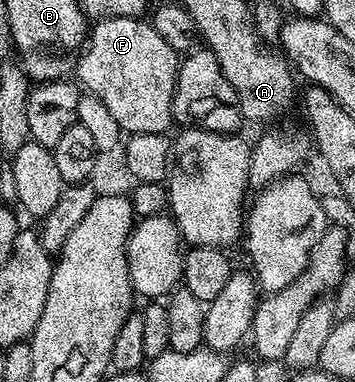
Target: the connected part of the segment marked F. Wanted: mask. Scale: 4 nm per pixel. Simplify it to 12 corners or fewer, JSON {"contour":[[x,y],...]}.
{"contour":[[98,19],[75,63],[122,132],[174,126],[179,53],[140,19]]}

